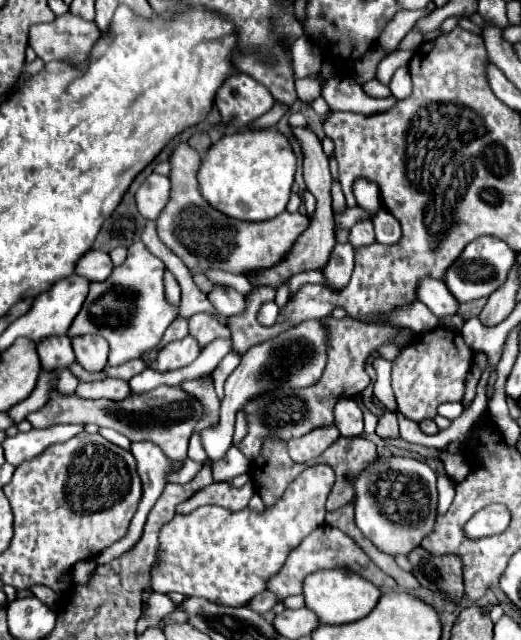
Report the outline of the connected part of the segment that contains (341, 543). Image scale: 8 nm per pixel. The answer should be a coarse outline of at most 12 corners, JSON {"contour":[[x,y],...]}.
{"contour":[[323,524],[267,590],[283,602],[317,570],[349,568],[379,590],[397,588],[349,536]]}

